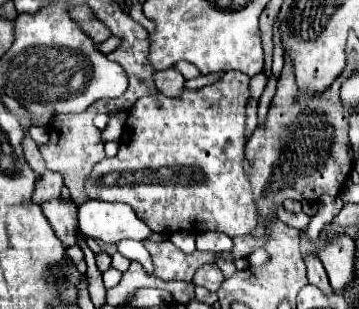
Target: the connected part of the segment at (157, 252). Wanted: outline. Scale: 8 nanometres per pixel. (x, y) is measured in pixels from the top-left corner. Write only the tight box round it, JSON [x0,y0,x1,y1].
[143,242,213,282]

